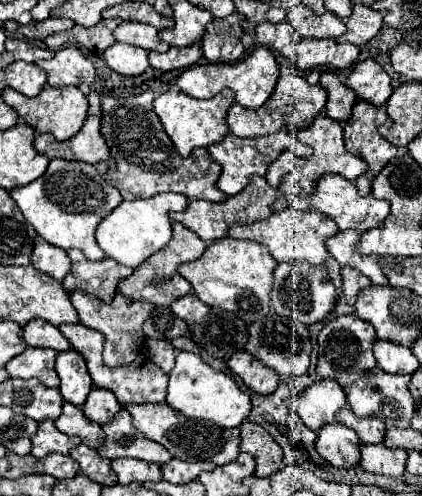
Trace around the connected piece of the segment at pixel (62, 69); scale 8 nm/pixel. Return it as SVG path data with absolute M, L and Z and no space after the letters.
M76 46L60 48L52 60L40 60L36 64L46 70L50 86L62 88L72 84L86 94L96 74L94 64Z

